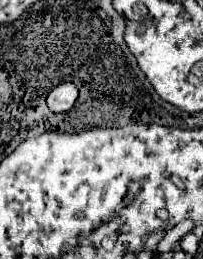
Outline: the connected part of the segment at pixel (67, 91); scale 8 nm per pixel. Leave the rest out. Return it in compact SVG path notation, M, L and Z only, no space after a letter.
M61 83L47 95L47 105L53 113L69 111L77 101L77 87L73 83Z

